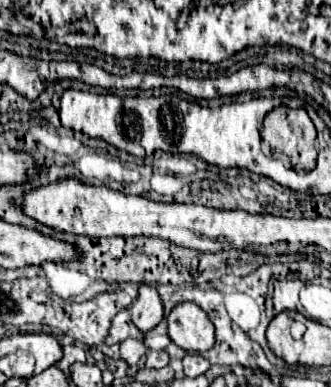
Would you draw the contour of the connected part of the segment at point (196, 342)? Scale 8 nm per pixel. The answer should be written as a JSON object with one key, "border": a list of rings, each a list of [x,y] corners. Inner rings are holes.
{"border":[[[182,302],[170,312],[168,336],[186,352],[202,354],[214,346],[214,326],[208,314],[192,302]]]}

